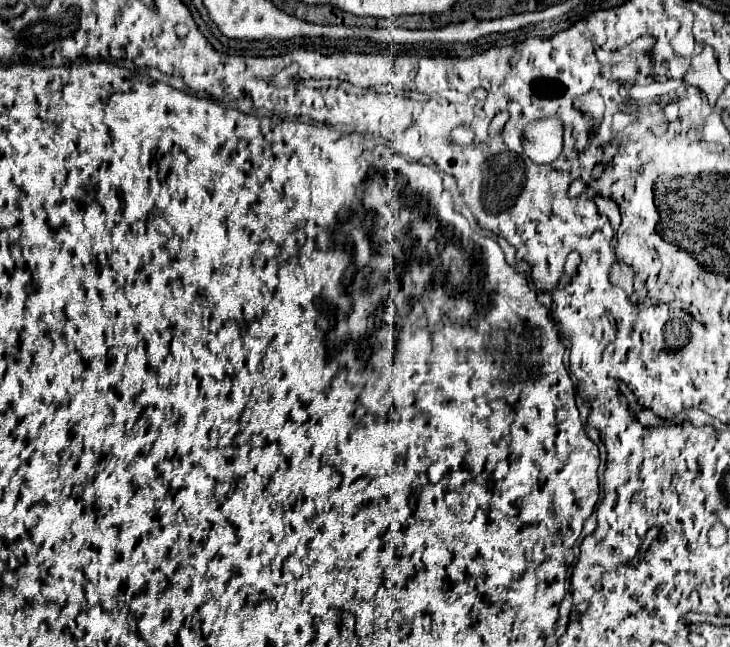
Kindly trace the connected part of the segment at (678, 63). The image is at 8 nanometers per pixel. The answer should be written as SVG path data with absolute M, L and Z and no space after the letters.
M671 60L669 62L669 78L684 77L690 68L689 60Z

